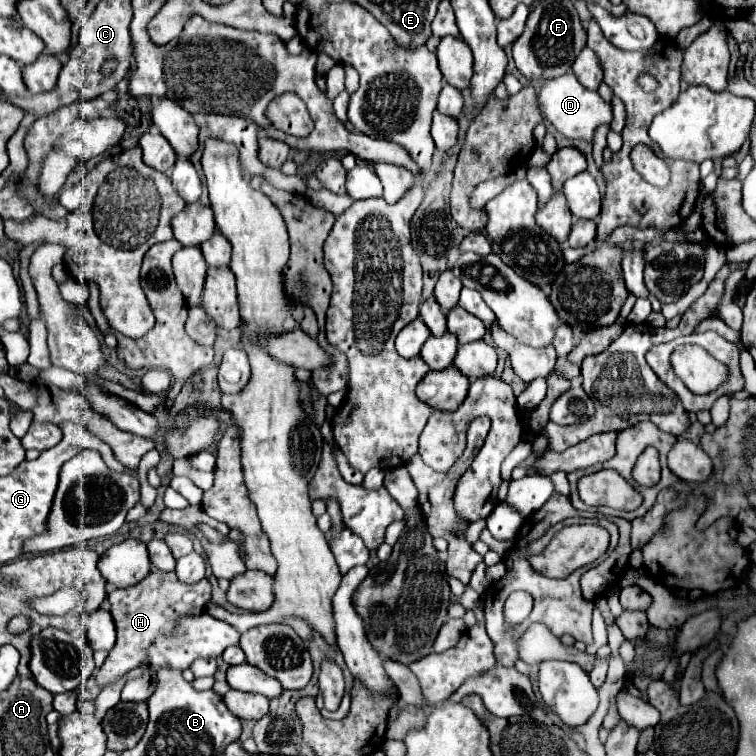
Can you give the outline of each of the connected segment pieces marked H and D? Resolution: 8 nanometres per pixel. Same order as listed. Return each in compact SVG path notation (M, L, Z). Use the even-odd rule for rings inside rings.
M151 570L139 584L115 590L109 596L111 614L117 626L117 642L109 652L105 664L95 674L95 682L99 688L105 688L117 680L121 680L129 670L139 666L145 660L145 650L155 642L159 634L169 632L181 614L201 614L211 600L211 584L209 580L201 580L197 584L183 584L177 580L175 572Z
M571 72L559 76L559 78L547 80L543 84L543 90L541 90L541 94L539 94L537 100L539 100L539 108L543 112L543 120L535 127L533 134L535 141L537 140L536 143L540 146L546 133L546 121L551 122L555 126L555 130L559 134L563 134L565 138L593 142L595 130L601 124L611 124L611 120L613 120L611 104L605 102L597 92L589 92L587 88L583 88Z

